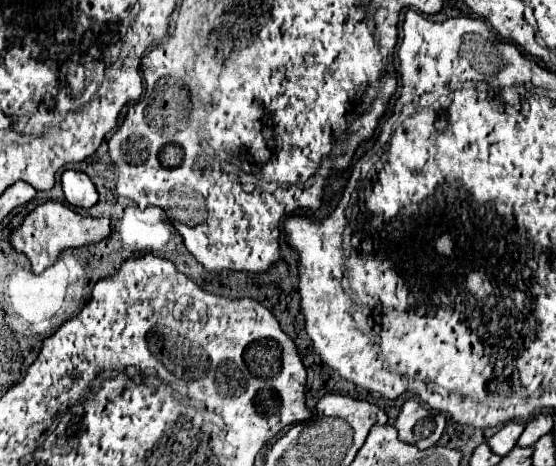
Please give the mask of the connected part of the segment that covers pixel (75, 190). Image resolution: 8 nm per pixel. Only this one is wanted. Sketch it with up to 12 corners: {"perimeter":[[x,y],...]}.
{"perimeter":[[64,169],[62,189],[72,207],[98,201],[94,183],[82,171]]}

